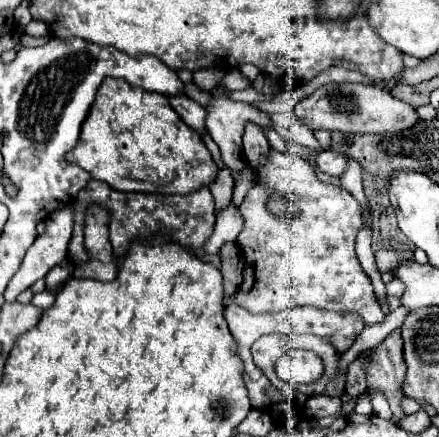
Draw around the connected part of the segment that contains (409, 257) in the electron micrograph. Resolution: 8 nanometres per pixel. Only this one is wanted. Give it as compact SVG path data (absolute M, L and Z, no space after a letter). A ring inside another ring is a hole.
M404 247L402 251L398 251L398 249L378 249L376 251L376 263L378 263L380 273L396 271L396 265L400 261L414 261L412 247Z

